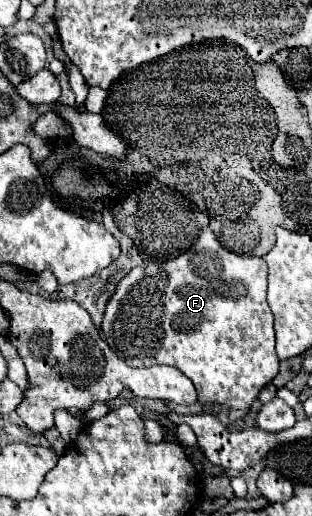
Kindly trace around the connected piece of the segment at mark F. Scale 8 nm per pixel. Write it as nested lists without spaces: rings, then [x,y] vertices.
[[[206,226],[190,250],[166,262],[146,262],[132,268],[108,300],[102,334],[112,352],[130,366],[166,364],[178,368],[192,380],[200,404],[224,404],[248,410],[258,392],[278,374],[274,350],[274,318],[266,302],[266,262],[264,258],[240,256],[226,250]]]

